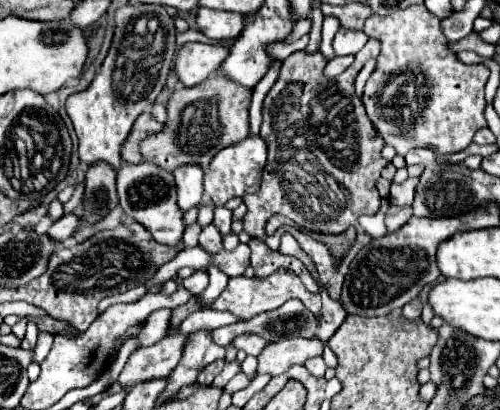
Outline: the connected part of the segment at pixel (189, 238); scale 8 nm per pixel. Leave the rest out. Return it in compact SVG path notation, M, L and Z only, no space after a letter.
M194 222L192 226L186 228L186 232L184 232L184 244L188 248L190 246L198 246L198 234L200 234L200 230L202 230L202 226L198 222Z

